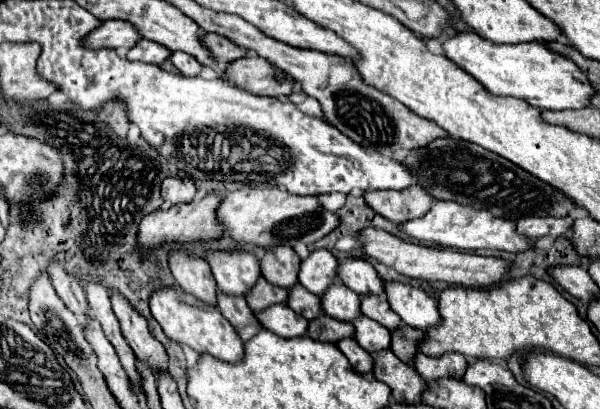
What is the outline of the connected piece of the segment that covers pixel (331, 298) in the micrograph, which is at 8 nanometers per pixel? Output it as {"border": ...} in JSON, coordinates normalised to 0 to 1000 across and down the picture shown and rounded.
{"border":[[[550,694],[533,724],[537,763],[573,787],[587,787],[600,768],[600,724],[573,694]]]}

